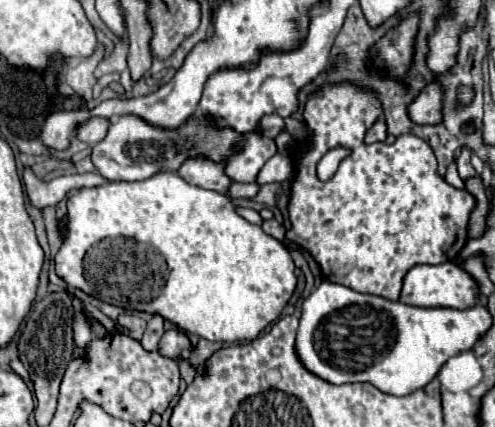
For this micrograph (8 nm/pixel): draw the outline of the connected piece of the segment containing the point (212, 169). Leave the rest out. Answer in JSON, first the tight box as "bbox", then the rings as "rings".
{"bbox":[178,160,232,194],"rings":[[[186,160],[178,174],[182,174],[182,178],[188,184],[216,190],[220,194],[226,194],[228,186],[232,182],[232,180],[228,180],[228,176],[224,176],[222,164],[208,164],[206,160]]]}

